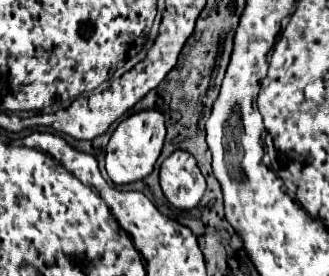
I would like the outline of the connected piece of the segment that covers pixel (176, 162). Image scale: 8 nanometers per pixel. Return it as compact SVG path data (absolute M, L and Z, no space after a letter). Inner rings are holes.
M182 149L174 151L162 163L160 185L168 201L178 209L194 209L206 191L206 179L198 169L196 159Z

